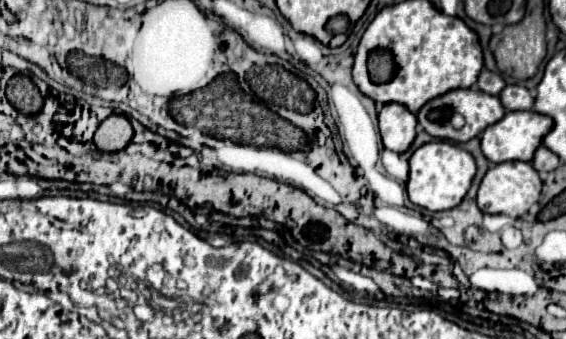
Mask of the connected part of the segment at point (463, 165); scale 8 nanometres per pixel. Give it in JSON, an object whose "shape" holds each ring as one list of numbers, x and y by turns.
{"shape":[[427,142,419,146,409,158,409,168,411,168,407,180,409,200,431,212,449,210,457,206,467,194,477,170,473,156,451,142]]}

